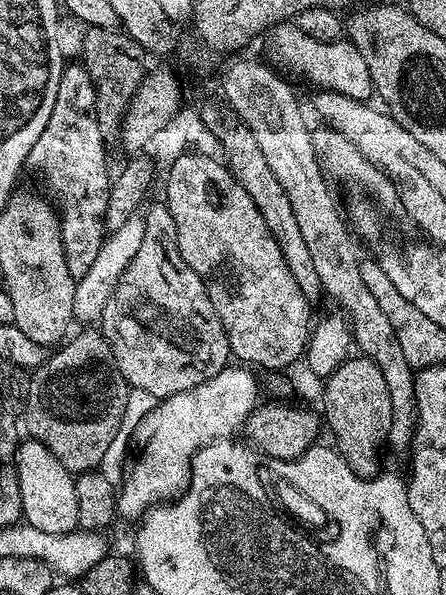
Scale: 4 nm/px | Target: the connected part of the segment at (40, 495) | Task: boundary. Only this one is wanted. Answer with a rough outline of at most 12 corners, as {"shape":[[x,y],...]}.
{"shape":[[43,443],[18,444],[24,524],[78,528],[75,477]]}

